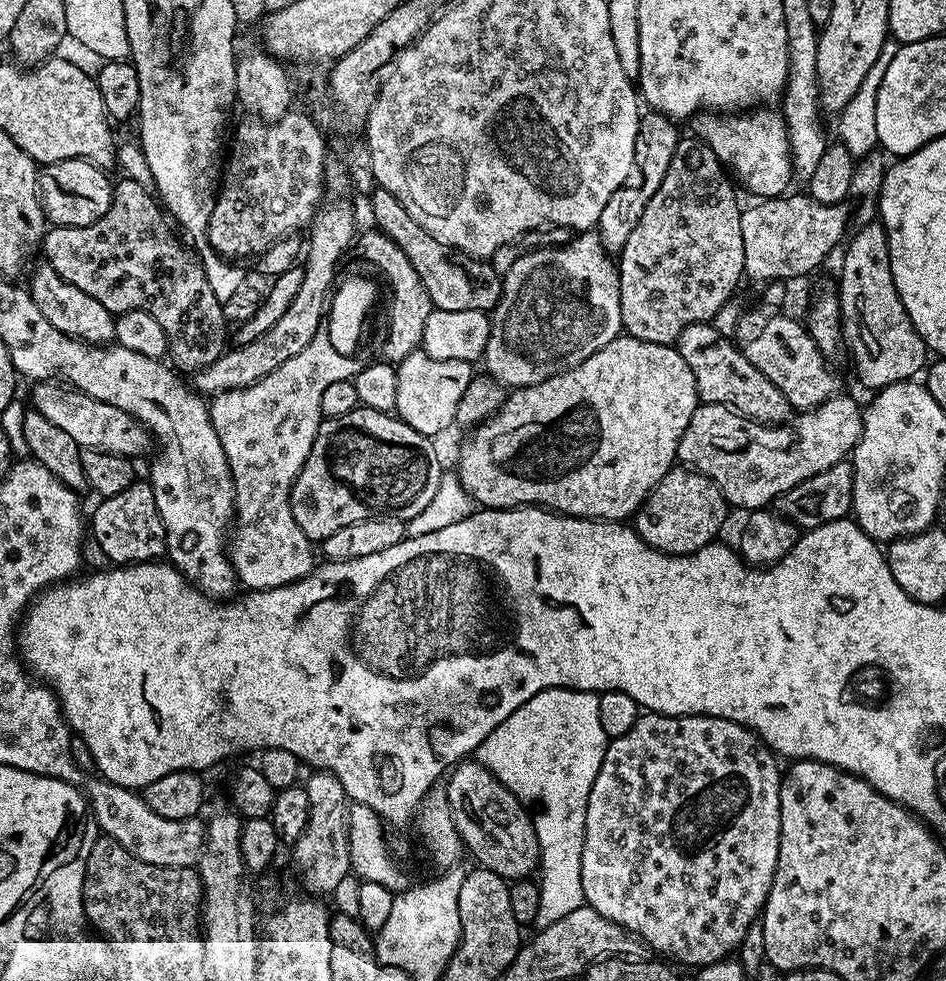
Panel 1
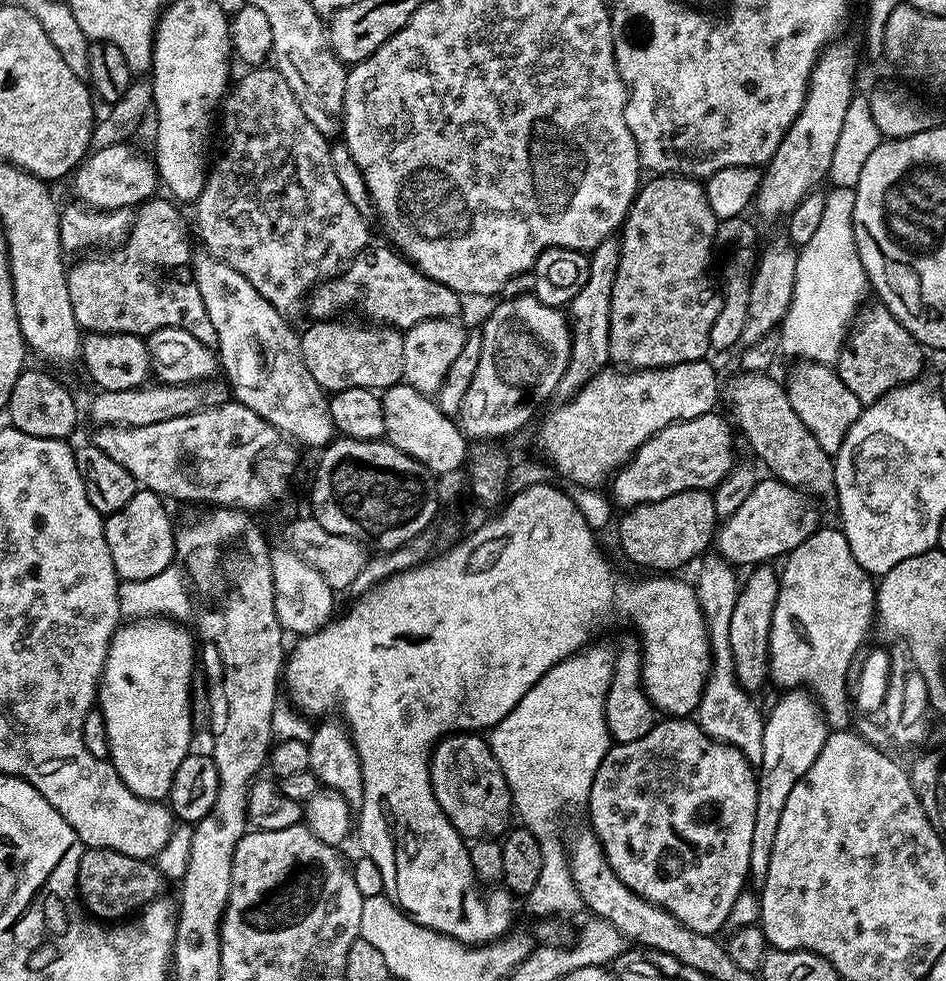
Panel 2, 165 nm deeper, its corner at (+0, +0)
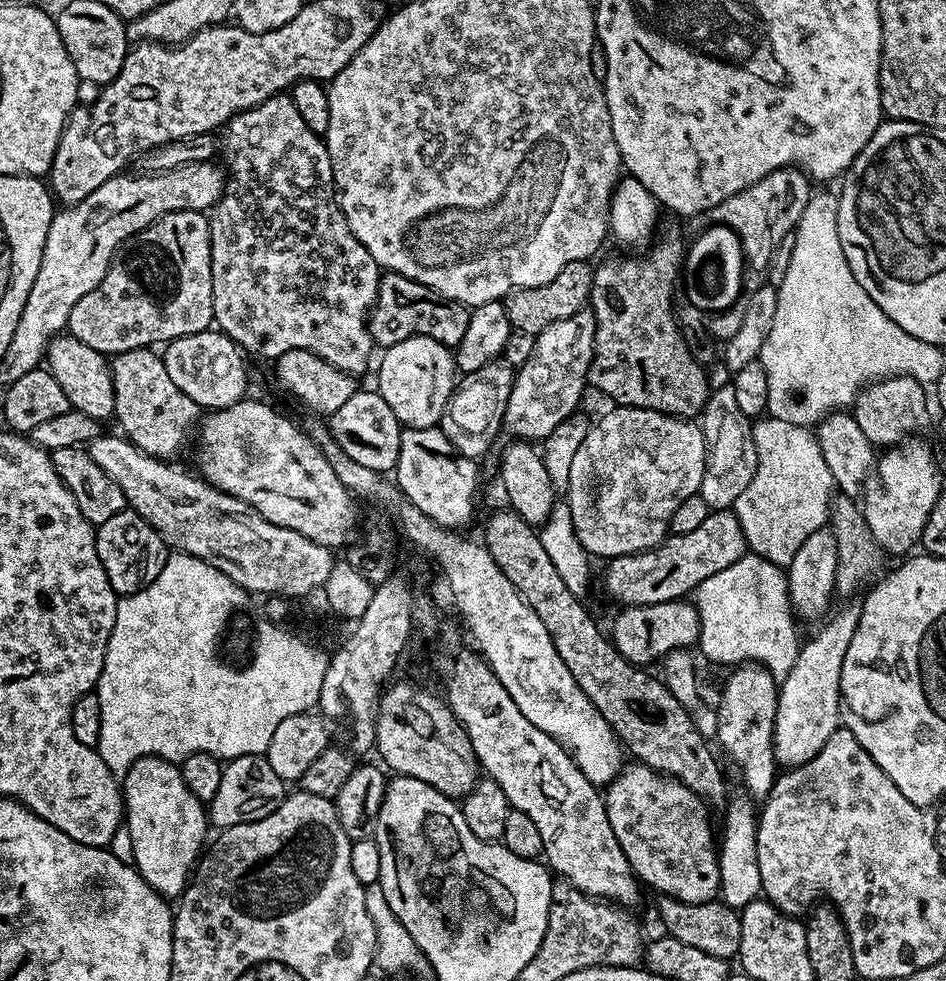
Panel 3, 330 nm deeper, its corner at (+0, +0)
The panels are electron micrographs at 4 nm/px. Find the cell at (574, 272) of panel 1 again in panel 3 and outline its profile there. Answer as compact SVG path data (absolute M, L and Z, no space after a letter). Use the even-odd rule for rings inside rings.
M493 362L482 366L482 370L463 373L452 389L448 405L440 415L440 431L446 434L446 438L450 438L452 445L463 456L481 458L480 456L486 455L492 439L502 432L506 402L510 398L514 379L514 368L513 365L500 363Z

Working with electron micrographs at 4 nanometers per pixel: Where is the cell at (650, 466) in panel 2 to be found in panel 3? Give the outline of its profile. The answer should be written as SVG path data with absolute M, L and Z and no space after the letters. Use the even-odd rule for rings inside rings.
M616 406L611 409L600 421L593 423L586 438L575 451L574 462L570 467L569 484L566 491L566 501L570 508L571 517L573 518L574 534L578 538L578 542L588 552L589 557L604 556L603 558L611 558L613 556L629 556L635 552L646 552L650 548L656 547L669 535L670 525L674 518L674 510L678 510L678 506L682 506L682 502L686 502L686 498L697 495L700 491L700 483L702 482L702 474L706 466L706 442L704 435L700 429L699 423L693 422L688 418L679 416L668 416L664 412L655 412L654 410L646 410L645 408L626 408Z

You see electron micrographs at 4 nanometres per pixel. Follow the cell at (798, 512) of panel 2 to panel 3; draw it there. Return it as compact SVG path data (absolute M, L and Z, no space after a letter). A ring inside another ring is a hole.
M712 510L706 522L690 530L690 534L672 534L646 552L611 557L604 572L604 588L620 606L646 606L678 600L695 593L704 579L738 562L748 551L747 540L735 513L732 510Z

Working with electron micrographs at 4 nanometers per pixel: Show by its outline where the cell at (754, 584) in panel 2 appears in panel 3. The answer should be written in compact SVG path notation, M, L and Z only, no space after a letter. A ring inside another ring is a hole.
M742 663L733 667L720 692L720 705L716 708L716 736L740 771L743 791L752 798L764 798L772 791L778 775L774 754L775 711L778 710L778 680L757 663Z

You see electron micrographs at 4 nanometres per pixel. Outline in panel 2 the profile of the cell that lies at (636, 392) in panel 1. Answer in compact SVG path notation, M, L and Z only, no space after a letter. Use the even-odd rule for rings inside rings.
M705 358L703 360L695 360L694 362L686 362L685 364L675 364L669 368L638 368L635 370L612 370L616 372L607 372L608 370L601 370L592 376L584 388L570 400L557 403L557 408L545 418L540 424L540 429L536 432L536 440L540 443L540 448L544 451L543 459L551 467L551 471L556 476L569 476L573 485L580 485L584 488L599 489L600 483L607 481L617 470L624 467L629 460L632 459L633 454L642 446L642 442L646 442L658 430L662 430L667 424L675 424L677 420L689 420L690 418L698 418L702 414L713 411L717 406L716 399L721 399L722 396L722 380L716 377L716 368L711 364L711 359Z

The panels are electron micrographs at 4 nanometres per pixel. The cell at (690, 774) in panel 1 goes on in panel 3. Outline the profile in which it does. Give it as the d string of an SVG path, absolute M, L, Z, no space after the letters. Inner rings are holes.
M632 762L627 766L621 767L619 774L612 780L612 783L607 785L606 791L603 793L604 805L606 806L606 814L610 818L610 830L614 830L614 838L618 838L618 846L622 848L622 852L629 860L629 866L635 873L635 877L641 885L653 888L654 891L660 892L661 897L673 896L675 900L681 900L687 904L701 904L707 900L717 899L719 893L719 862L718 844L714 839L712 841L712 824L708 821L710 815L709 809L706 807L700 797L694 795L682 781L674 776L664 776L660 772L654 771L652 768L647 768L645 764Z

